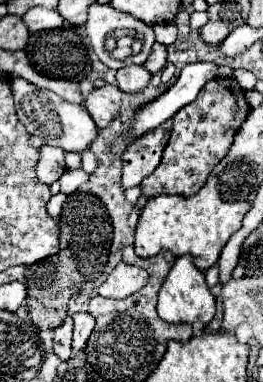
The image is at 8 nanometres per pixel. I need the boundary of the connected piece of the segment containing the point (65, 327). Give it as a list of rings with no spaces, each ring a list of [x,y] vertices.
[[[69,316],[61,326],[55,328],[55,338],[53,338],[53,352],[61,360],[71,358],[71,332],[73,332],[73,318]]]

